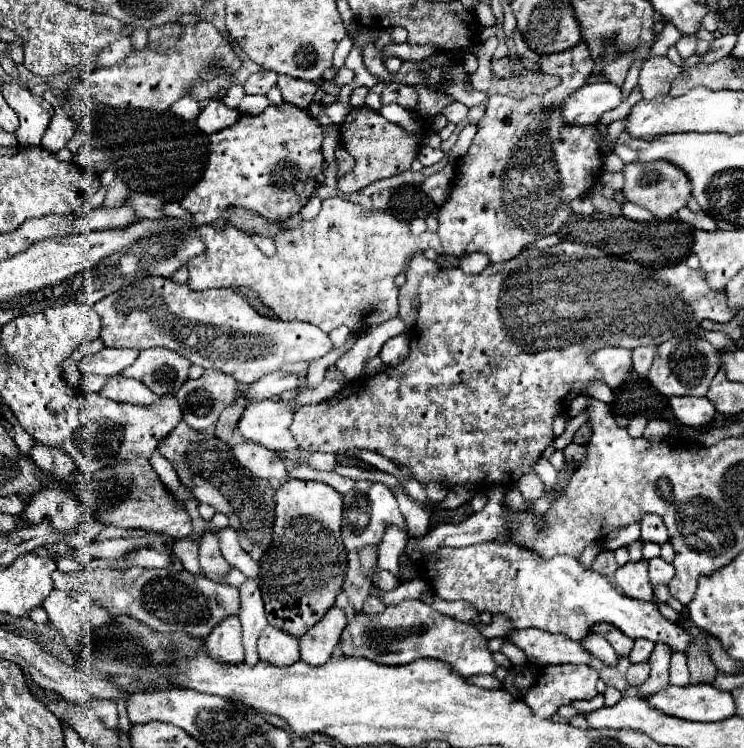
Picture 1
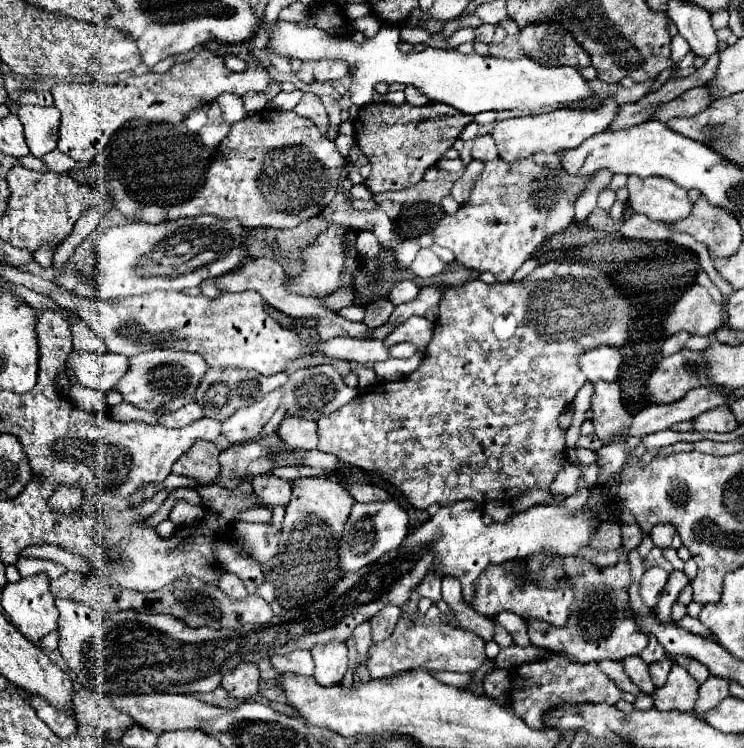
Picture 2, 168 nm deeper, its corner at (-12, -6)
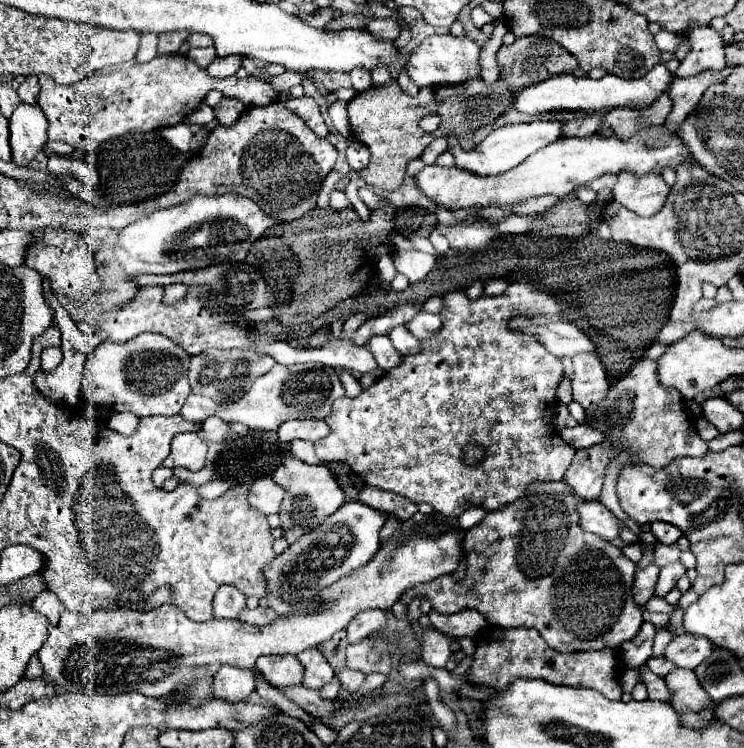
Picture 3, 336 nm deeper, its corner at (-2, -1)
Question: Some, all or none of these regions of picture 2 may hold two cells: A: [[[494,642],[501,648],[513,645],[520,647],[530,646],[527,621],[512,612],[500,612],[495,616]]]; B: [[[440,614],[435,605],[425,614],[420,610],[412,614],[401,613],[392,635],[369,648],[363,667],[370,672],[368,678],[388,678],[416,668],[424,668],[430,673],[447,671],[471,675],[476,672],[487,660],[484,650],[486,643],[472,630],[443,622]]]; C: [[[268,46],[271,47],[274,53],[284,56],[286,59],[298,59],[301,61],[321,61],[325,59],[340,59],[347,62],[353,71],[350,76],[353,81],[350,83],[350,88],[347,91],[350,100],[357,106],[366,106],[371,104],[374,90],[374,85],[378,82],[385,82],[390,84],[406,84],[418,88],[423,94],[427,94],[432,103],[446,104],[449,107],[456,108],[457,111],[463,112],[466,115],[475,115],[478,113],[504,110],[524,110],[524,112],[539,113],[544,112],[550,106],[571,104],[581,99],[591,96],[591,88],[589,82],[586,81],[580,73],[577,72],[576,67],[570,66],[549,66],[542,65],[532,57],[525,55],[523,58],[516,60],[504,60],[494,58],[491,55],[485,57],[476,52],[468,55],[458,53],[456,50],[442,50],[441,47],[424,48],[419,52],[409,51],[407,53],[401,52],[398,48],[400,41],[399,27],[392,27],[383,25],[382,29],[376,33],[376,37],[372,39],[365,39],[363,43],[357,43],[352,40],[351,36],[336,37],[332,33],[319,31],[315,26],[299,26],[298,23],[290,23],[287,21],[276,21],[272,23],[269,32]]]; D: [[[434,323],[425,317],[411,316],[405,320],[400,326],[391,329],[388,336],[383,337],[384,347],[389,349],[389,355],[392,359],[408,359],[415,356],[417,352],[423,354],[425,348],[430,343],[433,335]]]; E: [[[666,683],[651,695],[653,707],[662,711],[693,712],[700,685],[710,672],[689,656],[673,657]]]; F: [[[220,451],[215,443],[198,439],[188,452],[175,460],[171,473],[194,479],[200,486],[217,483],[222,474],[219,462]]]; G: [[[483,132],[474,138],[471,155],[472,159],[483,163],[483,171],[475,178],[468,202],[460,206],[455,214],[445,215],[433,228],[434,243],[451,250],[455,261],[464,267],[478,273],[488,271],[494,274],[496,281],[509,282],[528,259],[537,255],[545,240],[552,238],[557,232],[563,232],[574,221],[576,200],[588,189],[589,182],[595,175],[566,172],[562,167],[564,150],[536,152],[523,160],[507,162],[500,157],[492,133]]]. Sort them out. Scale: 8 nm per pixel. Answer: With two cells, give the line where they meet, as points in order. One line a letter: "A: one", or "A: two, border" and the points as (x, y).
A: two, border (495, 622), (511, 636), (515, 644)
B: one
C: one
D: two, border (388, 348), (398, 342), (410, 342), (417, 351)
E: two, border (673, 661), (683, 667), (699, 685)
F: one
G: one

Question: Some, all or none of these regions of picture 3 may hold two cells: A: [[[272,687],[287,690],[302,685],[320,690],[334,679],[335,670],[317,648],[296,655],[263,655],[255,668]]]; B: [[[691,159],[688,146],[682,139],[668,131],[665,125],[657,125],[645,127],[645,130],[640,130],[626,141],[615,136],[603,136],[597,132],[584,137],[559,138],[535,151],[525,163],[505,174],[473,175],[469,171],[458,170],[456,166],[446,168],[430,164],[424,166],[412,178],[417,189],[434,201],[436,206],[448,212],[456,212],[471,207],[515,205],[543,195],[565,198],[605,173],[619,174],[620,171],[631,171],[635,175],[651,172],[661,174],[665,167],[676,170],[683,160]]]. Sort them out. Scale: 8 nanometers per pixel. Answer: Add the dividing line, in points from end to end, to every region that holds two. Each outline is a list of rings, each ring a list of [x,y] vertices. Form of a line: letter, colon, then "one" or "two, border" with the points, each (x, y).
A: two, border (297, 656), (297, 660), (302, 668), (302, 684)
B: one

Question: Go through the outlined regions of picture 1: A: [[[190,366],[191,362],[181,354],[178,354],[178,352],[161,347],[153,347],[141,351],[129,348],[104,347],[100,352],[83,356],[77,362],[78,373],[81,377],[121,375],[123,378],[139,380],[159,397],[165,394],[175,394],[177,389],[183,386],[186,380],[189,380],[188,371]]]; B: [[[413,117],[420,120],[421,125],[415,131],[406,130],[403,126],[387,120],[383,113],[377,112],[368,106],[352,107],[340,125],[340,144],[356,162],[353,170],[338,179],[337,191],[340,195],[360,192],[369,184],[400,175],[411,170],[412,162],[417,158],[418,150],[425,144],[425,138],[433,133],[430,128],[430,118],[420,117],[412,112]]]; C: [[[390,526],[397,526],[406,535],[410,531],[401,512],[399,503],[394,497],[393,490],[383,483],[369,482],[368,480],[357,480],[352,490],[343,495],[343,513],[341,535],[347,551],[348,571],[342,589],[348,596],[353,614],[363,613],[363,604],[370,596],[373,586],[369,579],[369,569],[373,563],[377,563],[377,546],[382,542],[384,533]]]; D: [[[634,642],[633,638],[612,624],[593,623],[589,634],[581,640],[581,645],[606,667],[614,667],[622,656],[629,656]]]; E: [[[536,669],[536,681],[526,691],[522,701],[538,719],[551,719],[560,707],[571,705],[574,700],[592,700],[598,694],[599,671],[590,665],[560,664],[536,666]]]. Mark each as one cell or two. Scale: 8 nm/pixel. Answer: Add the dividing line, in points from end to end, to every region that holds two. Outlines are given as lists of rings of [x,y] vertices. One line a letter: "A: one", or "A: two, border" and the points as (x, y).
A: two, border (139, 351), (132, 363), (120, 372), (121, 374)
B: one
C: two, border (376, 547), (364, 546), (347, 553)
D: two, border (589, 633), (601, 635), (621, 656)
E: one

